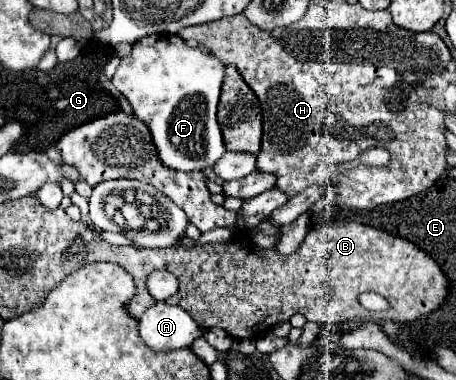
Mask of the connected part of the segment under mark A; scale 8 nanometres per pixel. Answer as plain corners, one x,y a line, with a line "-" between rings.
157,302
139,320
139,336
149,350
171,352
189,348
201,336
201,328
179,306

